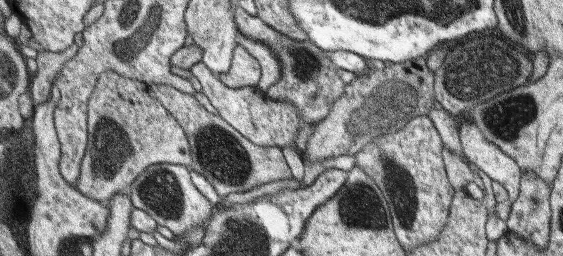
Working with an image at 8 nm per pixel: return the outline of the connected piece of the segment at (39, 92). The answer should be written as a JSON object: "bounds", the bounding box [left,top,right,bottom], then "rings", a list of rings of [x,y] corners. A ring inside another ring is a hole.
{"bounds":[30,44,79,106],"rings":[[[74,44],[62,53],[42,50],[37,54],[36,62],[38,68],[31,80],[30,89],[30,95],[36,106],[51,98],[55,81],[64,69],[65,63],[72,59],[78,52],[79,47]]]}

